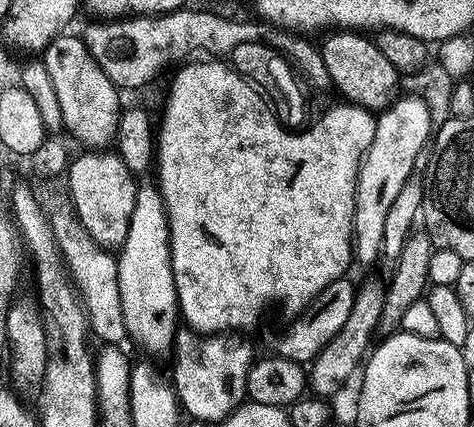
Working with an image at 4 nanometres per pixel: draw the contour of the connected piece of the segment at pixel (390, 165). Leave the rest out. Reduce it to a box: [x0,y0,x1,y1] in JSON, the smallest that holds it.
[353,96,433,265]

